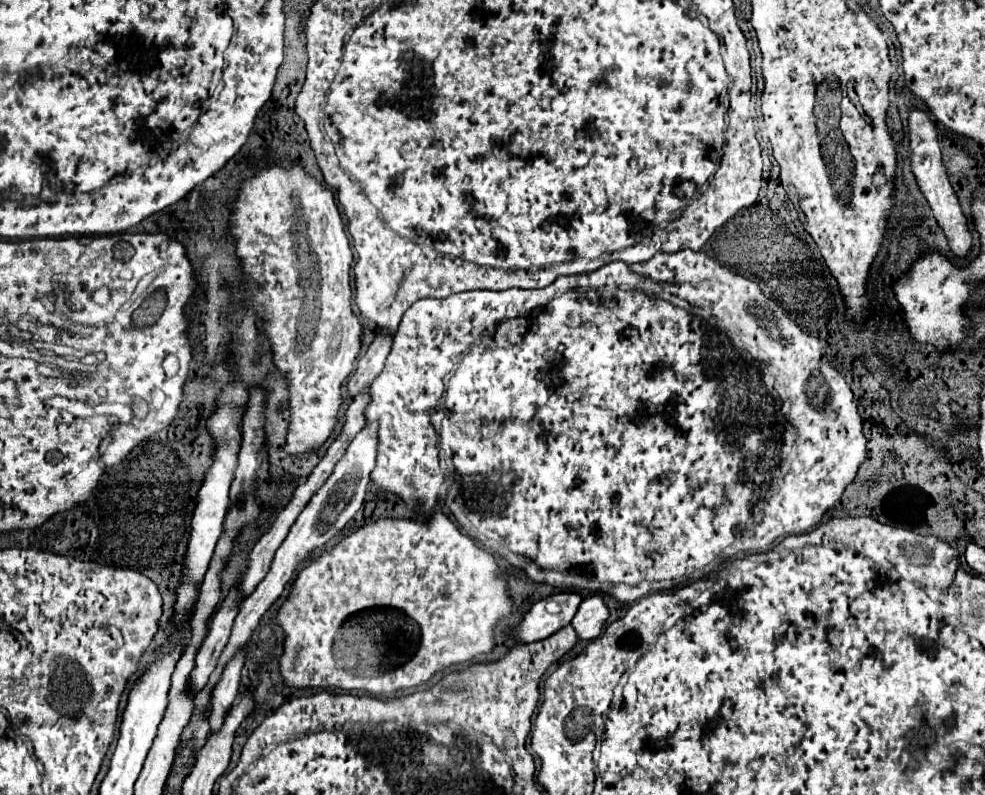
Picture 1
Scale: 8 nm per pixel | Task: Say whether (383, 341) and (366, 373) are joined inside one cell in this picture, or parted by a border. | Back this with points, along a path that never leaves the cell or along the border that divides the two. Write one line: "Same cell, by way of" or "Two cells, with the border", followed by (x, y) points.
Same cell, by way of (378, 357)

